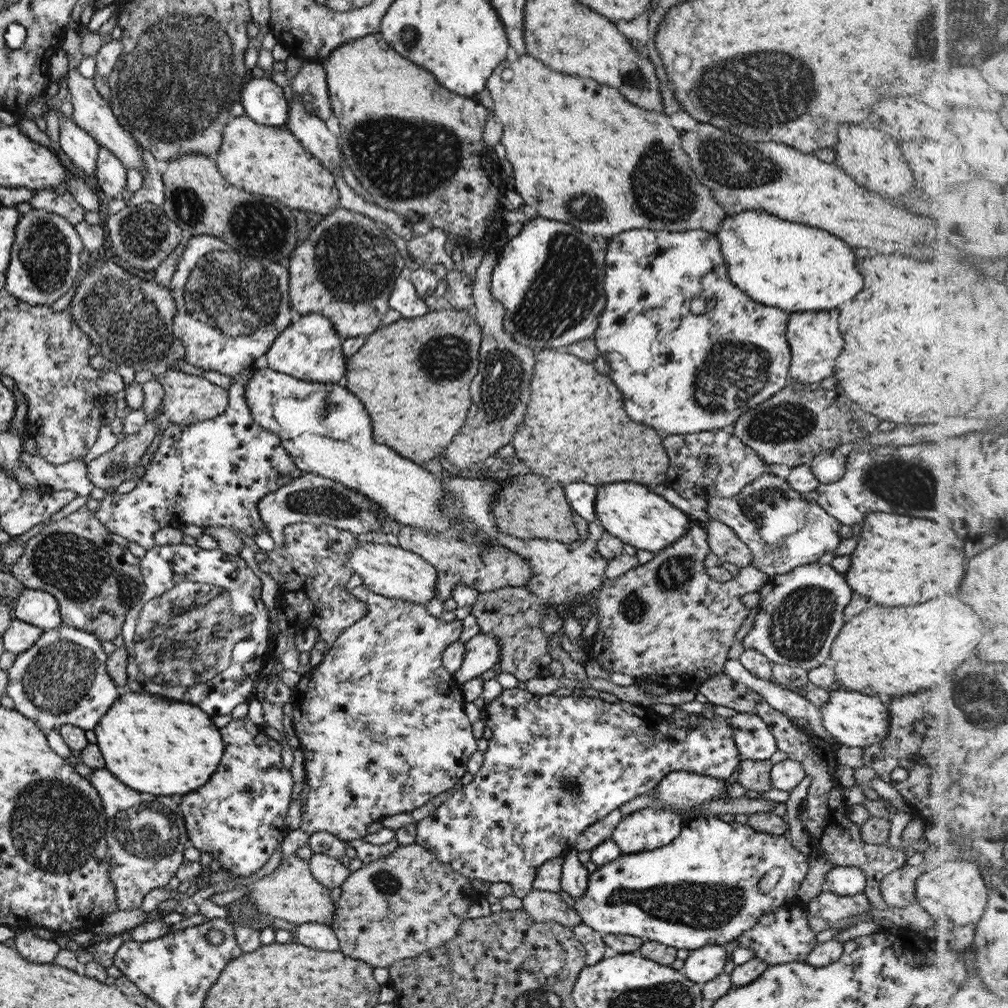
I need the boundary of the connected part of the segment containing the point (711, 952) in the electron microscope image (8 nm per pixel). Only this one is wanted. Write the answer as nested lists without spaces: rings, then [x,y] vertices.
[[[705,945],[689,951],[680,971],[699,985],[722,973],[727,957],[721,945]]]

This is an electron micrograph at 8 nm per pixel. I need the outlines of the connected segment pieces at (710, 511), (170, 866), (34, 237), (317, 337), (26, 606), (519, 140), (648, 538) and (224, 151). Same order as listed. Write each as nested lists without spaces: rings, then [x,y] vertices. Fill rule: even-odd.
[[[771,473],[759,475],[732,497],[723,498],[714,494],[707,501],[707,516],[731,528],[736,537],[749,547],[752,554],[750,565],[768,577],[815,562],[822,554],[833,553],[839,544],[837,528],[840,522],[831,518],[825,520],[827,513],[821,507],[817,508],[806,493],[798,493],[785,479]],[[809,512],[813,512],[813,532],[807,532],[807,542],[783,542],[783,538],[803,528]]]
[[[92,770],[87,780],[102,800],[102,811],[105,817],[106,856],[107,863],[110,864],[107,876],[109,876],[109,883],[113,883],[118,909],[139,909],[143,896],[153,888],[164,887],[174,876],[175,870],[183,860],[182,852],[188,845],[188,836],[183,816],[179,812],[180,796],[151,796],[151,794],[135,792],[131,788],[127,790],[119,780],[115,780],[105,770]]]
[[[33,208],[21,213],[10,248],[4,289],[11,296],[31,306],[49,307],[76,282],[80,273],[79,253],[82,249],[80,231],[62,216]]]
[[[310,312],[300,316],[296,322],[290,321],[273,340],[265,352],[267,368],[292,376],[297,380],[317,383],[341,382],[345,374],[346,357],[342,353],[343,338],[337,334],[327,318]]]
[[[24,588],[16,600],[13,612],[15,619],[41,628],[42,633],[61,626],[57,600],[50,594],[33,588]]]
[[[521,55],[515,60],[506,58],[498,64],[488,76],[484,88],[487,88],[493,102],[491,107],[494,119],[502,126],[501,139],[499,143],[504,150],[505,159],[511,164],[514,192],[525,202],[528,211],[537,217],[549,220],[561,221],[577,228],[585,234],[602,236],[605,239],[634,229],[647,229],[665,232],[683,232],[685,230],[702,230],[714,233],[719,223],[724,219],[725,212],[711,196],[709,188],[701,185],[699,179],[692,173],[687,163],[685,154],[679,148],[679,133],[669,124],[669,118],[663,112],[650,111],[639,108],[630,103],[616,88],[599,84],[590,78],[580,76],[569,76],[564,72],[557,72],[545,66],[540,60]]]
[[[615,482],[599,486],[594,494],[594,511],[598,524],[623,544],[653,553],[683,536],[690,520],[684,512],[669,504],[668,500],[657,496],[651,488],[635,482]]]
[[[241,115],[231,117],[223,128],[221,145],[217,150],[215,166],[226,182],[251,194],[263,194],[279,200],[287,208],[313,212],[327,216],[333,212],[339,201],[333,175],[315,160],[299,140],[283,126],[265,126]]]

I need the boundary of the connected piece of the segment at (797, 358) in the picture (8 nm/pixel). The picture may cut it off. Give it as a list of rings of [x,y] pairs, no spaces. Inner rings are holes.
[[[837,310],[829,312],[792,312],[788,313],[785,338],[790,350],[788,374],[794,382],[807,386],[817,385],[818,381],[833,376],[831,366],[843,348],[837,326]]]

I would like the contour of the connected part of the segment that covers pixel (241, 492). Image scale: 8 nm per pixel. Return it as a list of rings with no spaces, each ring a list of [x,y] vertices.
[[[252,363],[239,374],[228,376],[228,404],[219,416],[189,426],[173,423],[167,425],[158,435],[160,441],[151,455],[149,464],[145,469],[140,468],[135,476],[136,485],[131,491],[123,494],[114,491],[104,493],[104,497],[99,500],[101,505],[94,515],[109,532],[132,540],[143,550],[149,550],[154,545],[153,532],[167,524],[179,528],[184,524],[193,524],[201,528],[223,526],[234,534],[243,532],[251,538],[260,530],[266,531],[269,535],[268,528],[257,512],[259,499],[301,476],[303,472],[294,465],[277,436],[253,422],[249,406],[245,403],[244,386],[255,369]]]

